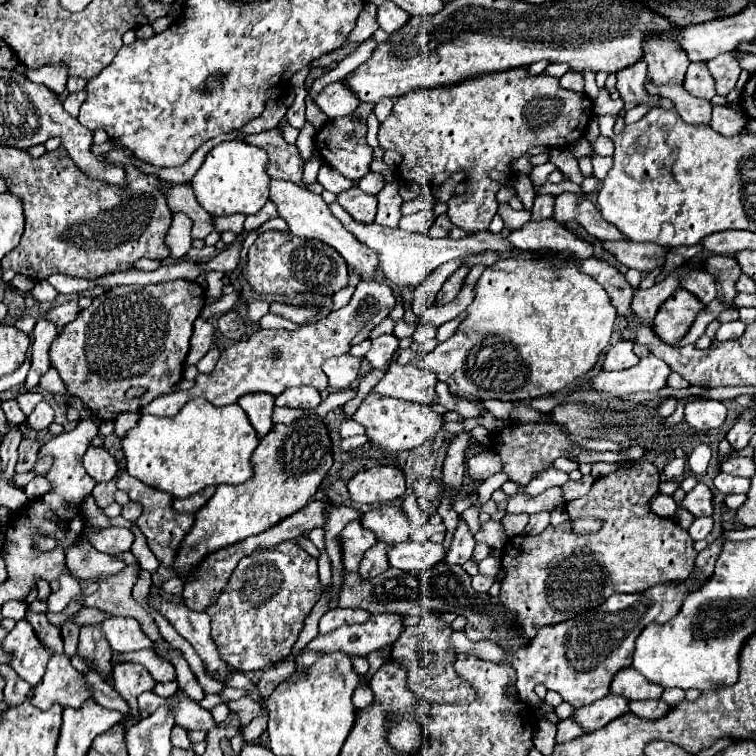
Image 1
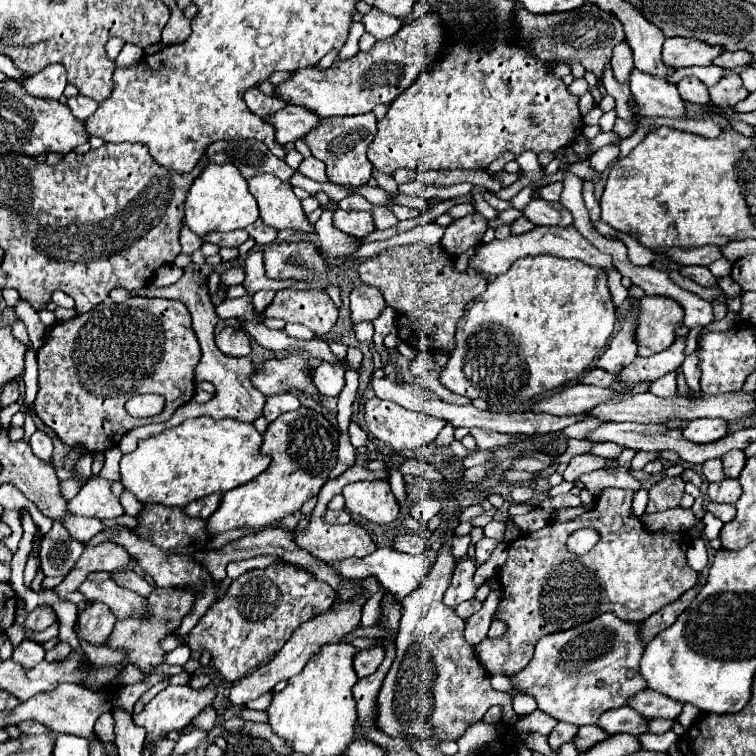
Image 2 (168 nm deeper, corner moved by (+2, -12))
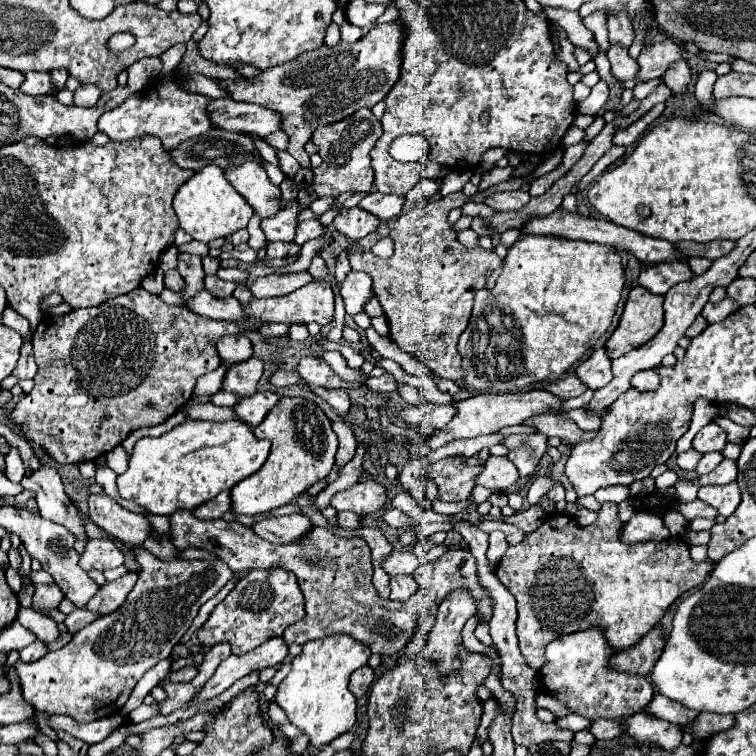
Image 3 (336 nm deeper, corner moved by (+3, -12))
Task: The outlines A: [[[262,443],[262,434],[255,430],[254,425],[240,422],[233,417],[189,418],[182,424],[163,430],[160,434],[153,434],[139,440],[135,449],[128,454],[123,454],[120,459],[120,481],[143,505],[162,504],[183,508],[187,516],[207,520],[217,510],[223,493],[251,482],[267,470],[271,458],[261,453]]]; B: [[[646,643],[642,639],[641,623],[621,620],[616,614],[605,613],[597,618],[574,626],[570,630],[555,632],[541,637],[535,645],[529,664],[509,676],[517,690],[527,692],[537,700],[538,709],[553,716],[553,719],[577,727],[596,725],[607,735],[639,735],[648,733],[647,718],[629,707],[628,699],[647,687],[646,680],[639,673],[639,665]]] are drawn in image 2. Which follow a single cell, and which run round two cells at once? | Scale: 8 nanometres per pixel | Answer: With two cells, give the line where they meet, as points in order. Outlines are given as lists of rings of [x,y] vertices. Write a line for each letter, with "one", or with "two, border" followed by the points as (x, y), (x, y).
A: two, border (222, 493), (220, 491), (209, 493), (194, 499), (183, 508)
B: two, border (626, 703), (624, 706), (606, 711), (596, 724)

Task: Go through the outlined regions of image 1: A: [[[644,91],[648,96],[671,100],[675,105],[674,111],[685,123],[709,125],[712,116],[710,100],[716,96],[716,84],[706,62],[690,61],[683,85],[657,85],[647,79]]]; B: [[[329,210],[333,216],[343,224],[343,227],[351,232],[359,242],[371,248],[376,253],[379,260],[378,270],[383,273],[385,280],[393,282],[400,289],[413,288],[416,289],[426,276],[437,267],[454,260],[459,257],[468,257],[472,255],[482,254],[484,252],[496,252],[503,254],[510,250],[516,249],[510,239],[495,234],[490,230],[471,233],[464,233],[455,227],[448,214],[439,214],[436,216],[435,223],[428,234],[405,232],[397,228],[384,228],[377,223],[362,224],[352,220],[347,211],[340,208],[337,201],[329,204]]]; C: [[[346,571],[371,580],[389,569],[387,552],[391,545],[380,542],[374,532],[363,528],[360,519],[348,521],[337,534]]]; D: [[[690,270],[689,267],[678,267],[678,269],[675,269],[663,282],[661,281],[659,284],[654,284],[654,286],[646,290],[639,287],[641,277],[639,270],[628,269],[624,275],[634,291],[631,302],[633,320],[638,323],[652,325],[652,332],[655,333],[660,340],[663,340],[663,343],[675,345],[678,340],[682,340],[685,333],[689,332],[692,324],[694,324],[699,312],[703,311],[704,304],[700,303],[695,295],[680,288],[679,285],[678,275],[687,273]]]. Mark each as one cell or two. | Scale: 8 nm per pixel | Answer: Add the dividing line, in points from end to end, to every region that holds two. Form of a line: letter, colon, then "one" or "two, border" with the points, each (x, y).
A: two, border (681, 85), (692, 95), (703, 97), (709, 101)
B: two, border (428, 232), (432, 237), (440, 238), (450, 237), (456, 239), (466, 235)
C: two, border (377, 540), (362, 554), (356, 569), (357, 572)
D: two, border (679, 288), (660, 305), (651, 321), (652, 324)

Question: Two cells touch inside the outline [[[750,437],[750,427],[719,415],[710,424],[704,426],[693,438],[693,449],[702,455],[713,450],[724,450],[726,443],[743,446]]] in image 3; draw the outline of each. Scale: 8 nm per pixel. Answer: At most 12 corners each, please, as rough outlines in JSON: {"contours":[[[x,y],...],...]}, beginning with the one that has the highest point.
{"contours":[[[719,415],[713,421],[726,431],[727,443],[742,447],[750,427]],[[712,421],[696,433],[693,449],[702,455],[724,450],[726,431]]]}

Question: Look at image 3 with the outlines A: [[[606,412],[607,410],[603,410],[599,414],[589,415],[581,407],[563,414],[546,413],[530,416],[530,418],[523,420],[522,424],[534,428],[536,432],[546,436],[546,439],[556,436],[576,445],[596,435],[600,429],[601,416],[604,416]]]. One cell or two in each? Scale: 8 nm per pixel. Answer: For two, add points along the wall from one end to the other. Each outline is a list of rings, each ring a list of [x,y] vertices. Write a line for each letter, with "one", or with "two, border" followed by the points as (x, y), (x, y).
A: two, border (561, 414), (570, 418), (583, 431), (596, 431)

